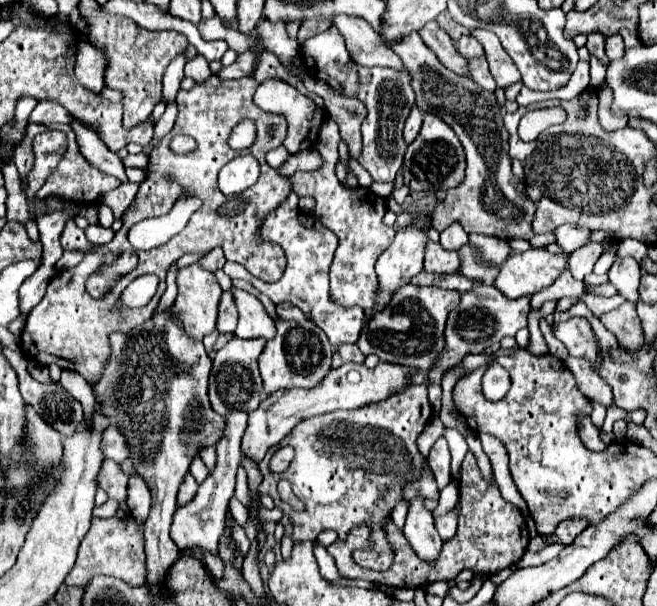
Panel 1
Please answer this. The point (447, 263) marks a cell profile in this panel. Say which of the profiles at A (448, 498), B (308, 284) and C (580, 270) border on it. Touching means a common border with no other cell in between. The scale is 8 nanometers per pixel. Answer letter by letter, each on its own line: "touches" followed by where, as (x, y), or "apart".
A: apart
B: apart
C: apart

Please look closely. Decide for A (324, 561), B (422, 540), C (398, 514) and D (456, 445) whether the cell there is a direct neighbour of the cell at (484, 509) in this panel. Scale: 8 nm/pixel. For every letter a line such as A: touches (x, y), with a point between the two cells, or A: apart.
A: touches (334, 562)
B: touches (416, 552)
C: touches (395, 525)
D: touches (460, 467)

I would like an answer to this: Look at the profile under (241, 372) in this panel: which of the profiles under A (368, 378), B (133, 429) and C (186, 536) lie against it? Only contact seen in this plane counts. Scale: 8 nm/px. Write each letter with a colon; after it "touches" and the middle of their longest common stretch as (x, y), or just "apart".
A: touches (258, 405)
B: touches (208, 394)
C: touches (236, 410)

